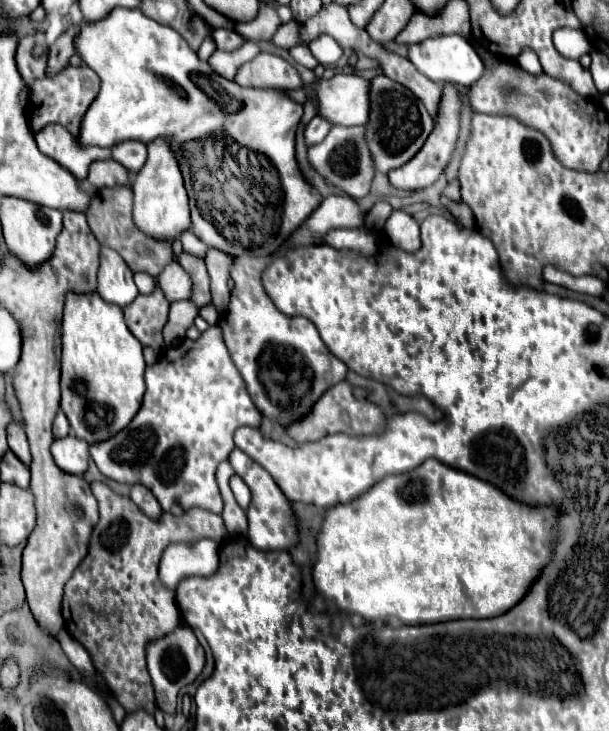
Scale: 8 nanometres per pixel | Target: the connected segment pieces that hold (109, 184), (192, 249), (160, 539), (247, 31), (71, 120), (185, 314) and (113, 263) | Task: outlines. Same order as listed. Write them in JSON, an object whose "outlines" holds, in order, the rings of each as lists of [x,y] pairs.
{"outlines":[[[[99,160],[91,166],[89,182],[95,188],[113,188],[129,184],[129,170],[115,160]]],[[[190,230],[183,232],[179,239],[183,245],[183,251],[204,259],[208,248]]],[[[93,482],[91,490],[99,502],[101,518],[93,530],[89,554],[65,584],[65,630],[89,652],[95,670],[103,676],[127,714],[145,710],[154,715],[155,696],[147,672],[145,648],[149,642],[175,632],[181,624],[175,592],[157,574],[161,554],[171,542],[193,542],[199,538],[223,542],[227,530],[219,514],[203,508],[191,508],[183,516],[163,514],[163,520],[155,522],[131,498],[115,494],[105,484]]],[[[277,4],[261,6],[257,16],[251,22],[235,24],[235,32],[239,32],[247,40],[271,40],[277,28],[283,26],[283,20],[277,14]]],[[[67,66],[61,72],[57,72],[53,78],[35,80],[30,87],[31,95],[25,112],[30,129],[33,132],[39,132],[47,124],[61,124],[77,138],[83,114],[99,94],[99,86],[101,86],[101,80],[89,66],[79,66],[79,68]]],[[[181,300],[181,302],[171,304],[169,320],[163,328],[163,338],[169,348],[177,346],[185,338],[185,332],[189,326],[193,326],[197,312],[199,312],[199,308],[195,308],[195,304],[191,304],[189,300]]],[[[102,246],[100,251],[97,294],[103,296],[103,300],[107,300],[109,304],[115,304],[119,308],[129,306],[139,294],[133,276],[131,272],[127,272],[123,260],[119,260],[115,250],[106,246]]]]}

